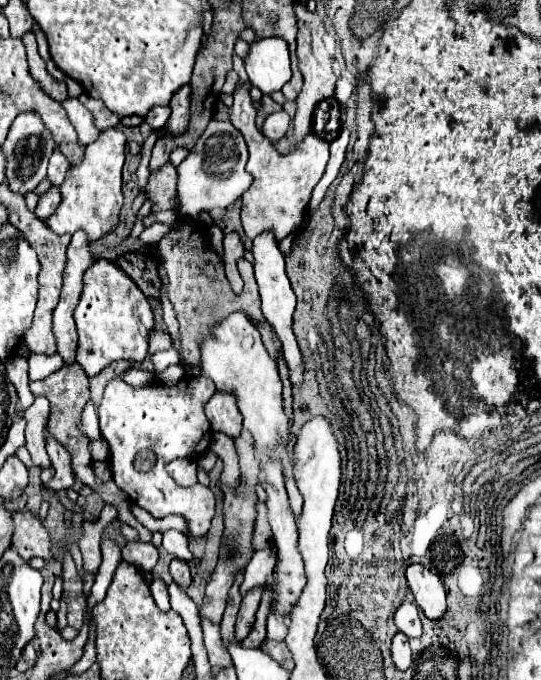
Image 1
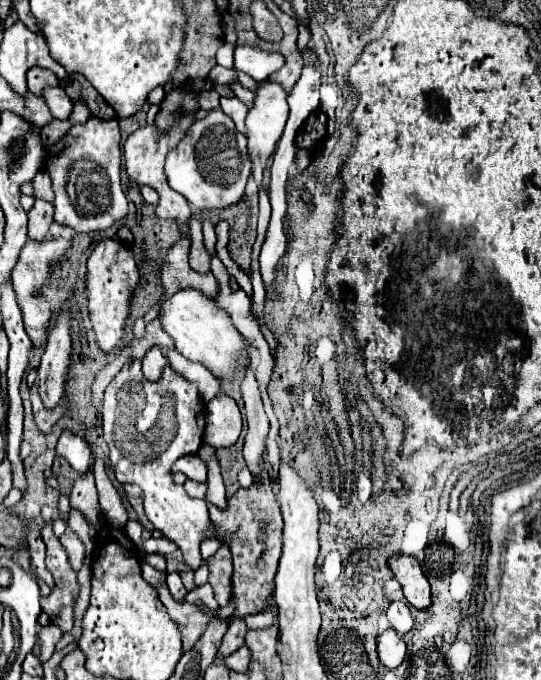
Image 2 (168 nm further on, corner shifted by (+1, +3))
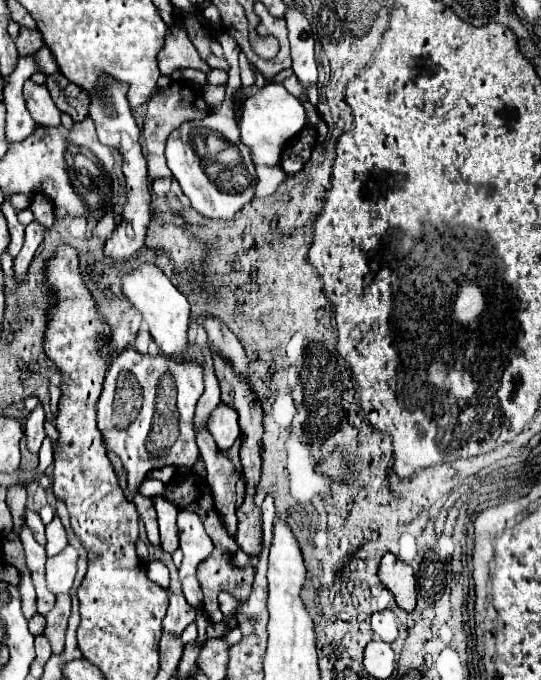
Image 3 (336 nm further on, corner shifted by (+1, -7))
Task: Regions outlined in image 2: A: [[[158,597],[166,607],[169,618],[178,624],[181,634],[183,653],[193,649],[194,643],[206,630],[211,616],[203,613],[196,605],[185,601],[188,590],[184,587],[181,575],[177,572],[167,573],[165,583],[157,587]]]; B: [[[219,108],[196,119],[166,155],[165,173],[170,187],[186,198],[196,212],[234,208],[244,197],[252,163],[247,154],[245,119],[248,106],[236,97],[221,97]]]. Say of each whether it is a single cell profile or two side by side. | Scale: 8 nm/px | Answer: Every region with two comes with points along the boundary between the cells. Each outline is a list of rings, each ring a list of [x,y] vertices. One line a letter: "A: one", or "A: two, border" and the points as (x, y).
A: two, border (166, 582), (169, 593), (178, 601), (184, 601)
B: two, border (219, 108), (232, 120), (235, 127), (244, 133)

